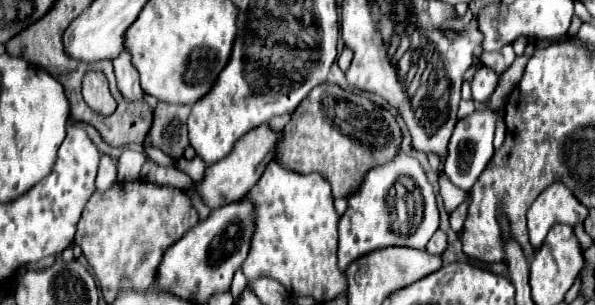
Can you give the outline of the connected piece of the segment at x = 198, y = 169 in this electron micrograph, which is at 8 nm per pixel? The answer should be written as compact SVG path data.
M183 157L177 158L176 168L190 174L196 184L204 178L204 170L206 170L206 166L204 166L204 162L200 162L200 158L194 158L194 160L186 160Z

